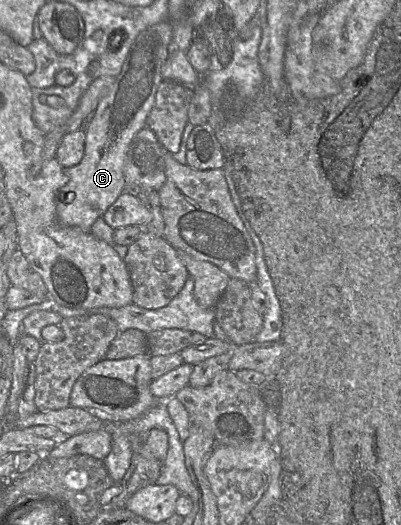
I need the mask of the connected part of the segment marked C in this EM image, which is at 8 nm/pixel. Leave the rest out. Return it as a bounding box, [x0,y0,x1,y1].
[56,19,172,231]

